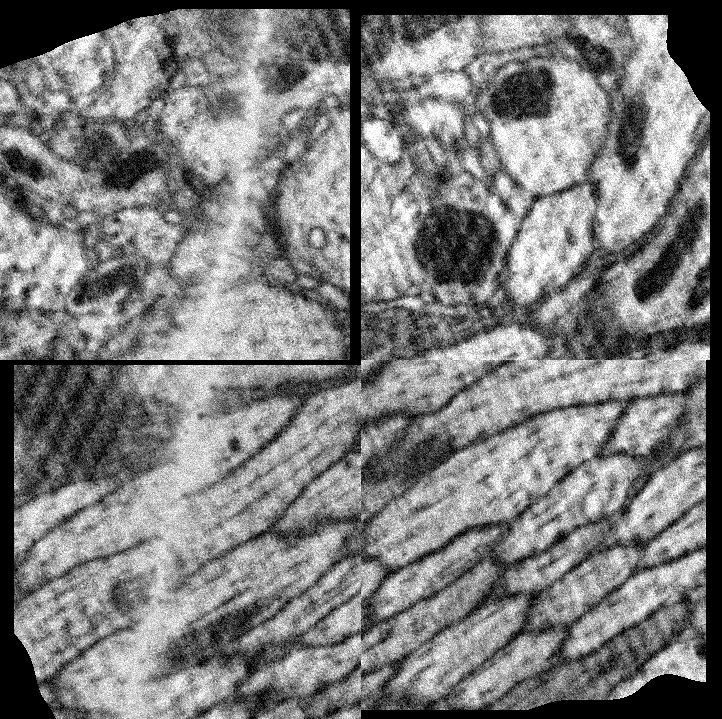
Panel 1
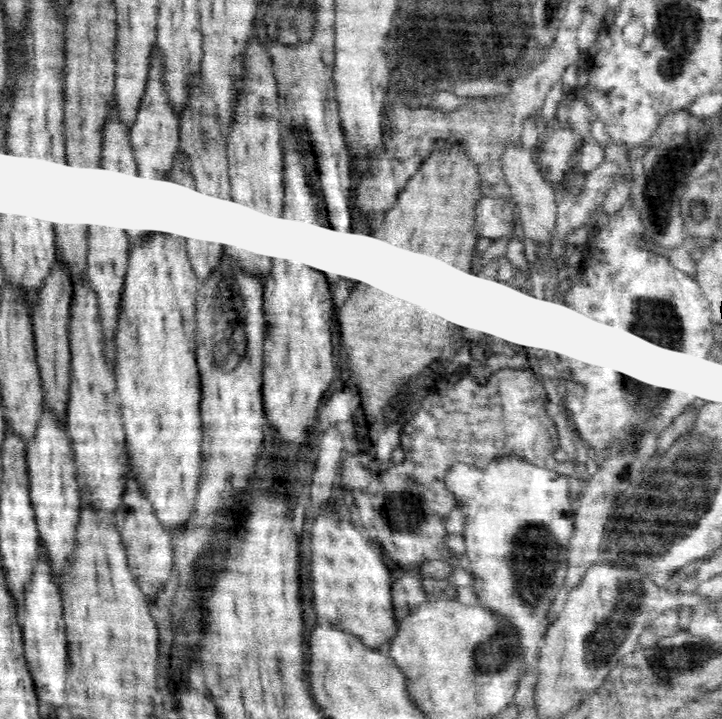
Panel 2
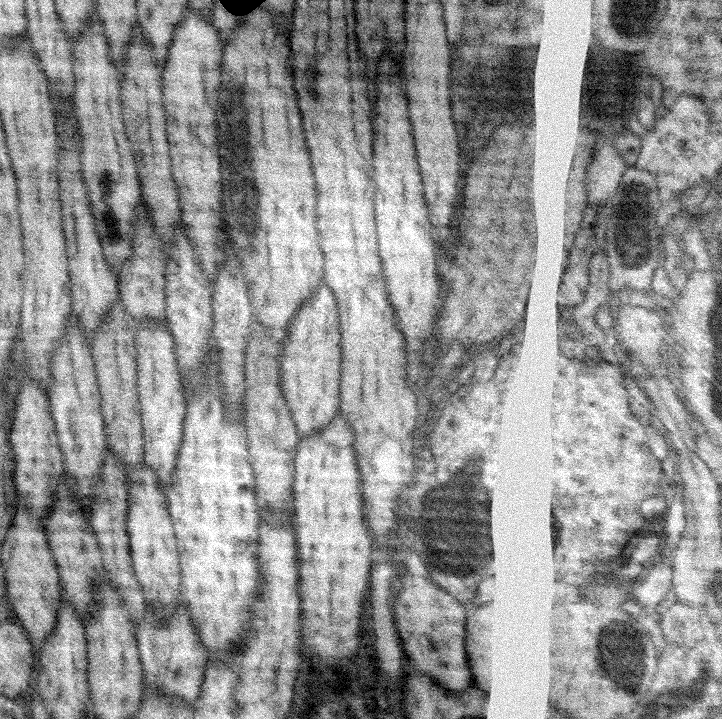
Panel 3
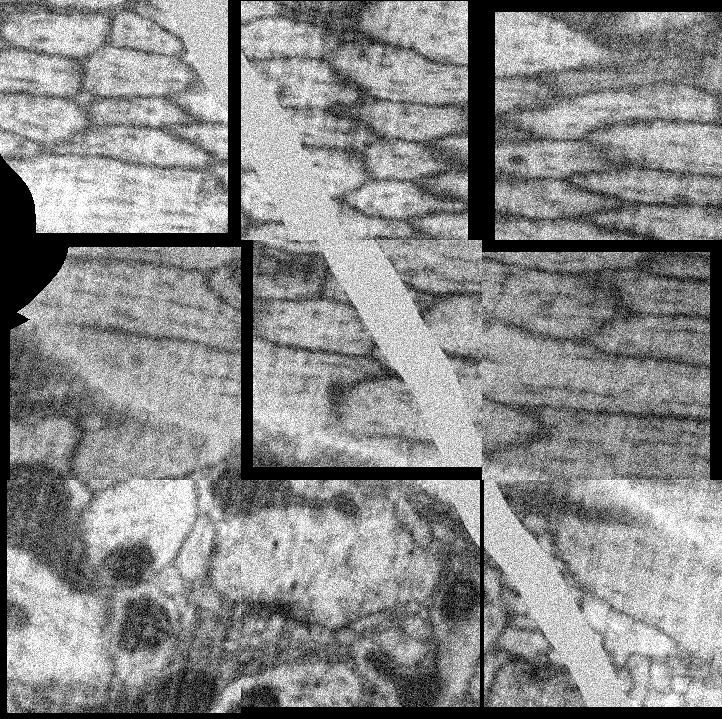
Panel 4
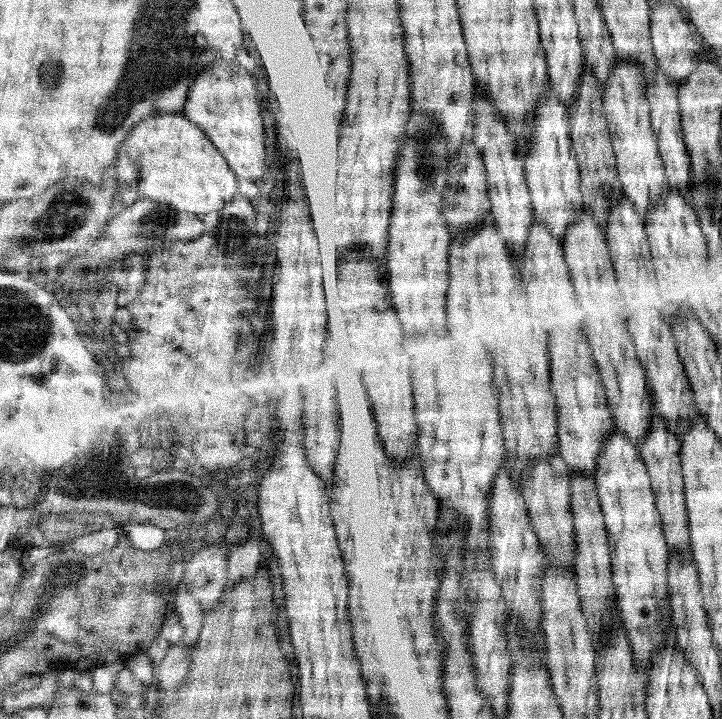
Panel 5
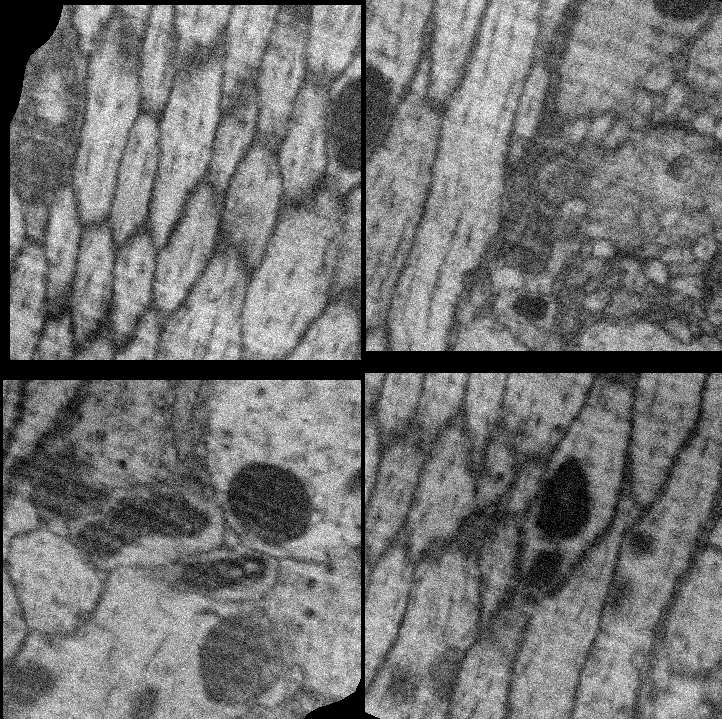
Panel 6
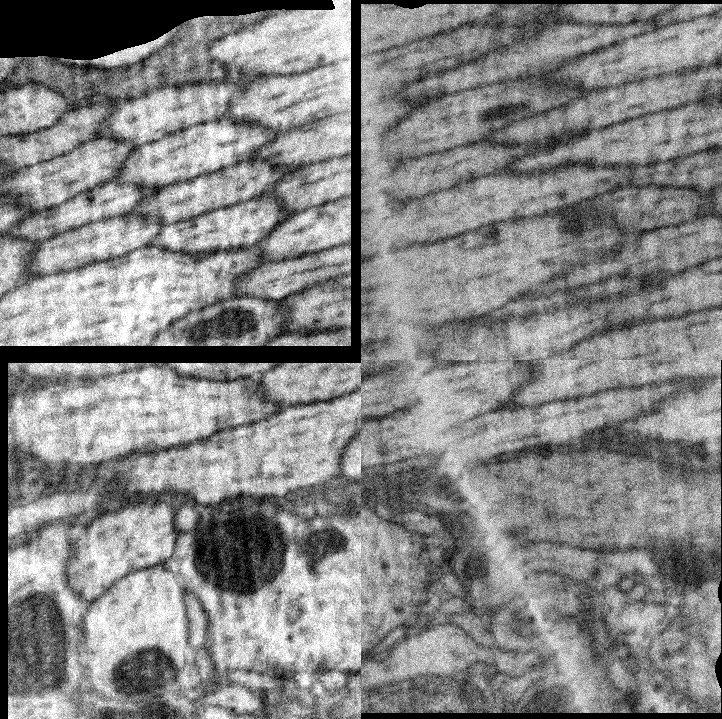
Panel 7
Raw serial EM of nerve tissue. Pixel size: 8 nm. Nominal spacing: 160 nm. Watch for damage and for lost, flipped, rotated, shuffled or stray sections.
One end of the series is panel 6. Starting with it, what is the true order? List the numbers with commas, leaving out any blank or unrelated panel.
6, 5, 4, 7, 3, 1, 2

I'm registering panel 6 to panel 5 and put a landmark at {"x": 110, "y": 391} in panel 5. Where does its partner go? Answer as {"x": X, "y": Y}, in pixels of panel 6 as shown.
{"x": 199, "y": 410}

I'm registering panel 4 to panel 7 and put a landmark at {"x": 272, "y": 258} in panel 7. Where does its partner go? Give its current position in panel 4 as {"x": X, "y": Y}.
{"x": 390, "y": 211}

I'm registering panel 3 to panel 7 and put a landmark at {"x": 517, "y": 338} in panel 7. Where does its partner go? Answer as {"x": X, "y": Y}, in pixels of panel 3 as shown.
{"x": 354, "y": 205}

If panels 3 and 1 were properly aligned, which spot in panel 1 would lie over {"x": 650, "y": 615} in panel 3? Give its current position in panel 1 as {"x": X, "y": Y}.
{"x": 463, "y": 84}

